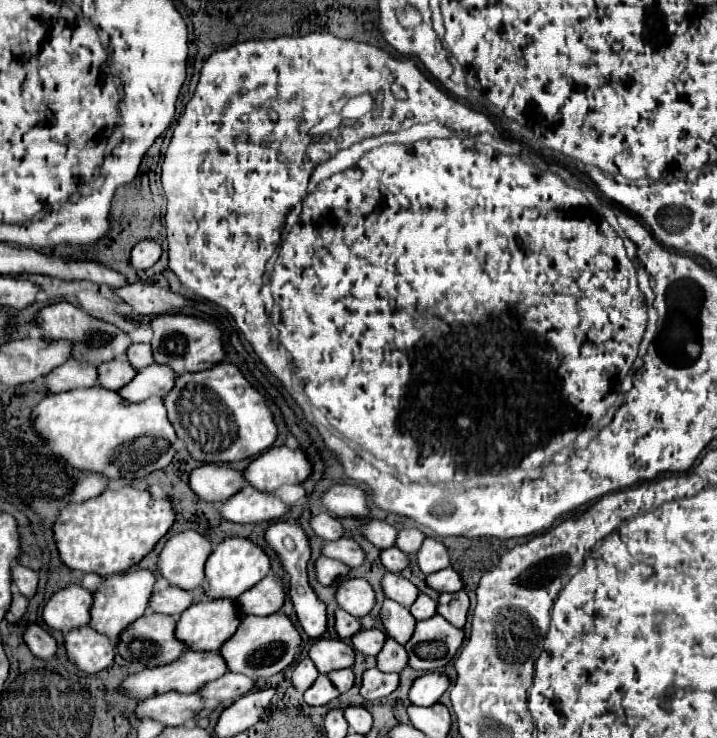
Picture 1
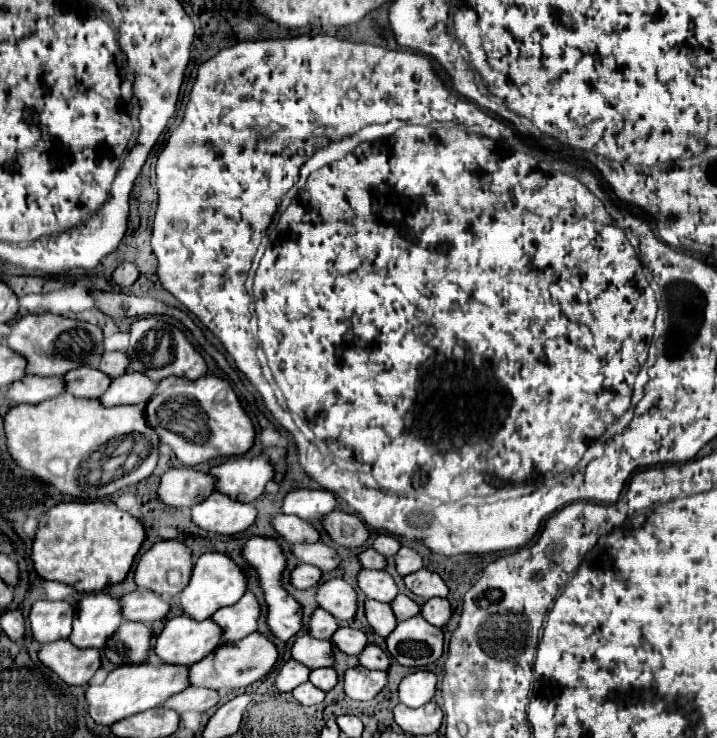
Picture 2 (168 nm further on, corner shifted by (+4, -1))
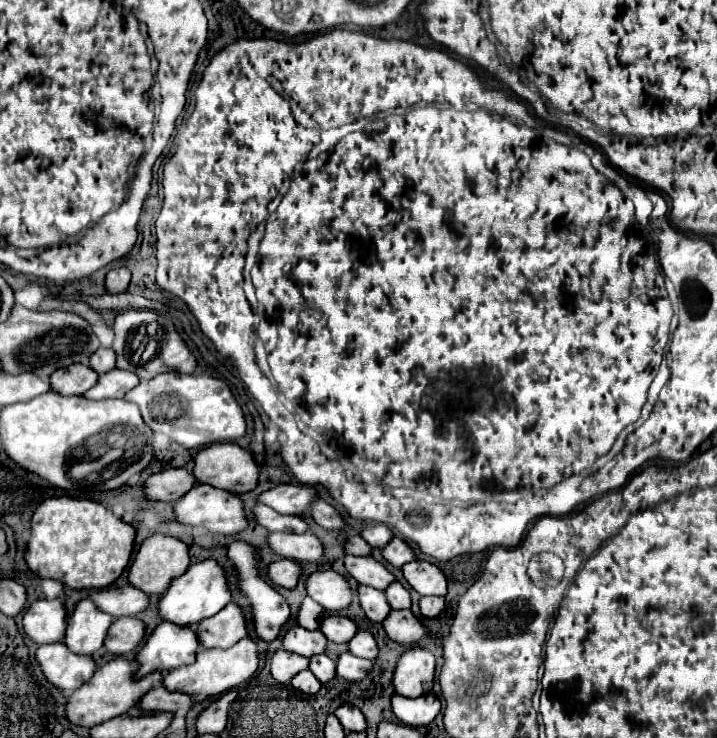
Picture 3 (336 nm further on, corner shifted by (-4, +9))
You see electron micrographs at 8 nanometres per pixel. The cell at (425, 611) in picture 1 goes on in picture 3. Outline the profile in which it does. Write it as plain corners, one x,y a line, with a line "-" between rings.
394,581
394,585
388,585
384,595
392,609
410,609
410,593
398,581

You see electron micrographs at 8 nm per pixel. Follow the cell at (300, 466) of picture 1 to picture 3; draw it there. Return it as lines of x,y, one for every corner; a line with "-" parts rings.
216,443
216,445
206,445
198,449
198,453
192,459
192,465
188,465
196,477
198,483
208,483
216,489
242,495
246,491
252,491
258,483
260,469
248,449
242,449
236,443

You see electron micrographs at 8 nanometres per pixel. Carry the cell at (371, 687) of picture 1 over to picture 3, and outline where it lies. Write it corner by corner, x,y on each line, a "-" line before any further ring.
342,653
336,661
336,675
346,679
346,681
360,681
372,671
372,661
370,659
360,659
352,653

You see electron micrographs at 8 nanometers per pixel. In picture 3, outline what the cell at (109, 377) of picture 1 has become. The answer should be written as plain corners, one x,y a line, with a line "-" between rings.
70,365
68,369
56,369
50,375
50,389
60,395
84,395
98,381
98,373
88,365

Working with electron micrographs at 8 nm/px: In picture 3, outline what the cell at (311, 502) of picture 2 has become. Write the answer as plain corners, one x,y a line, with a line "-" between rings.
278,485
260,493
256,499
258,503
270,505
282,515
302,515
316,499
316,491
304,485

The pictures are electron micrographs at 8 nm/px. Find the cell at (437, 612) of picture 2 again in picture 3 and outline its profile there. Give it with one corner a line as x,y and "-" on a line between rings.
420,597
420,615
426,619
434,619
444,609
444,597

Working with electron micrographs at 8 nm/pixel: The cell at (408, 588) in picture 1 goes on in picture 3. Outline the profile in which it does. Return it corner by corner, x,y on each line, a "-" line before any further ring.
346,555
344,567
358,583
370,585
370,587
380,589
380,591
384,591
394,581
394,575
380,561
376,561
372,557

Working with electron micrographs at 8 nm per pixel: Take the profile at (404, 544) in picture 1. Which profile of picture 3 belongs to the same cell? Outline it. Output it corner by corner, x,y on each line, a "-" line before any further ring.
384,525
366,527
360,535
366,539
366,543
368,543
370,547
378,547
378,549
382,549
382,547
392,539
392,531
390,531
388,527
384,527

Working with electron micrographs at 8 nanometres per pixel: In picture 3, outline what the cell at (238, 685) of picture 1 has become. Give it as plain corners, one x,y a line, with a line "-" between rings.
154,685
148,693
144,693
144,697
140,697
140,701
136,703
136,707
140,711
150,711
150,713
158,713
158,711
176,711
180,707
190,707
192,701
188,695
184,693
170,693
166,691
162,685

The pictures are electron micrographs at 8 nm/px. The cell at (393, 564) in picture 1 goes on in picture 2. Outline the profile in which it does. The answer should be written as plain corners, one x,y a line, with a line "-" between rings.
372,547
362,551
358,559
364,565
364,569
386,569
386,557
380,555
378,551
372,551

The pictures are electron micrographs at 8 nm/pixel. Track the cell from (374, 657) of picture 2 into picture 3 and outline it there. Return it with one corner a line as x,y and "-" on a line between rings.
358,631
356,637
352,637
352,641
348,641
348,651
356,657
364,657
364,659
374,659
378,655
378,647
374,637
368,631

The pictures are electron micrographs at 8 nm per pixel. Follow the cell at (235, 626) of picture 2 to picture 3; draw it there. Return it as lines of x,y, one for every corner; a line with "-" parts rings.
228,603
216,615
200,621
194,627
202,649
228,649
246,637
246,623
242,609
236,603

